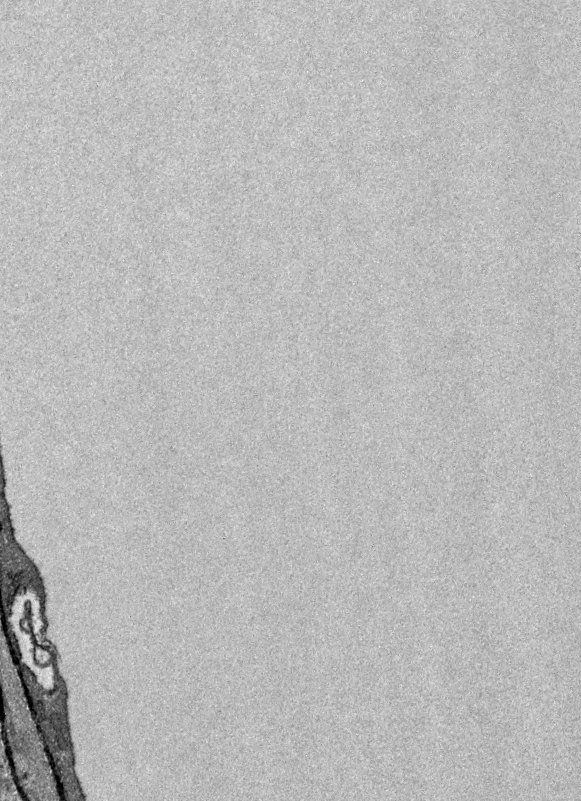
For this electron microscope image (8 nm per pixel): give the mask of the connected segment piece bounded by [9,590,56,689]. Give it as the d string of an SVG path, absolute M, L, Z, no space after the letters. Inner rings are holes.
M26 590L25 593L15 597L9 623L22 663L31 670L44 689L54 688L55 656L49 652L49 642L45 639L45 616L41 598L37 597L33 590Z

